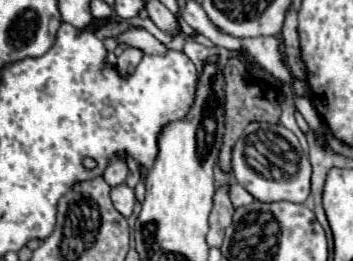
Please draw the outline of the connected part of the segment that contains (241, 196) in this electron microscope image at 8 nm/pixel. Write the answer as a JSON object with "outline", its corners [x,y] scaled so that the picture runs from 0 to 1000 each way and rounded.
{"outline":[[[660,701],[654,709],[654,770],[660,770],[666,793],[688,793],[688,785],[717,778],[722,755],[700,724],[688,724],[677,701]]]}

